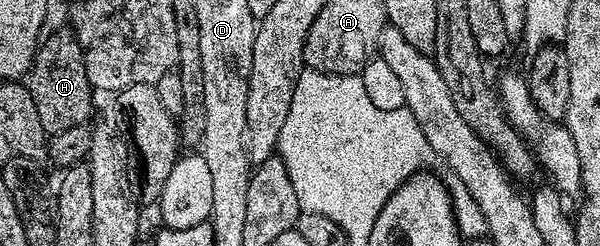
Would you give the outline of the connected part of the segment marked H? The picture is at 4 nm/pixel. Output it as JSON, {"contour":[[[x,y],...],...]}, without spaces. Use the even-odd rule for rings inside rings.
{"contour":[[[64,27],[55,29],[46,40],[44,37],[38,43],[27,73],[31,102],[35,102],[39,122],[43,122],[46,133],[49,134],[67,130],[76,124],[85,124],[88,121],[91,100],[95,97],[94,89],[89,86],[79,42],[73,37],[72,27]]]}

